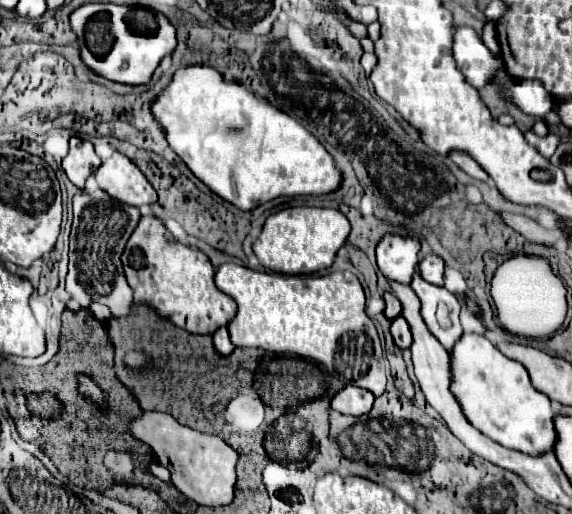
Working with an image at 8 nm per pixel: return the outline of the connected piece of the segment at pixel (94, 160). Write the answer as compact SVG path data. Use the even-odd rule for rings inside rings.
M72 137L70 139L70 151L64 157L64 161L62 161L62 169L74 167L74 169L86 171L88 167L94 167L94 165L100 167L98 163L100 163L100 159L94 153L94 147L92 147L90 141L84 141L80 137Z

